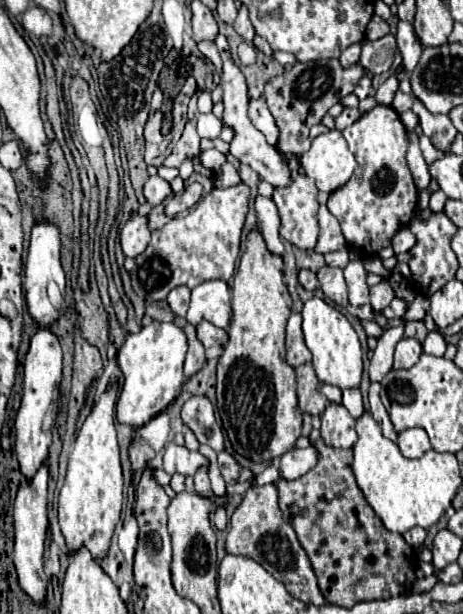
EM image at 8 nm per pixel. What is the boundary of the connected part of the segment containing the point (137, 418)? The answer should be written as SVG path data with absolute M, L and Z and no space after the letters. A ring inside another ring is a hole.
M153 321L139 333L127 335L117 353L117 363L123 373L123 387L117 399L117 421L131 427L143 427L163 407L171 405L183 385L183 359L187 339L175 323Z

